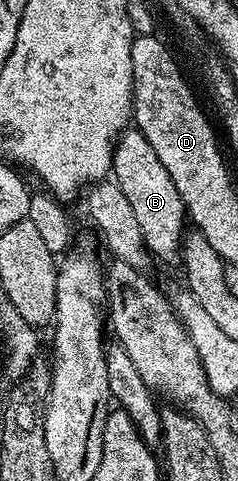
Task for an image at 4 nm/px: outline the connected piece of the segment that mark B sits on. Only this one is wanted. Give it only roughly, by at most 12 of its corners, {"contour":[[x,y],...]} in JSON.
{"contour":[[126,128],[111,178],[131,203],[145,249],[180,259],[185,205],[155,148]]}

